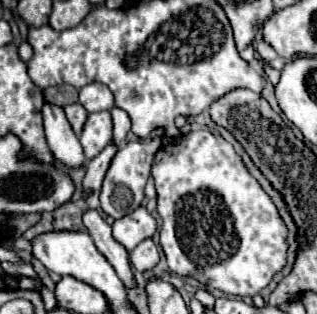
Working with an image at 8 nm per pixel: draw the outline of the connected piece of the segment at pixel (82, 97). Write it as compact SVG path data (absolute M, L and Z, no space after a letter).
M87 84L79 90L79 102L85 106L87 112L101 112L111 110L115 106L113 92L105 84Z

